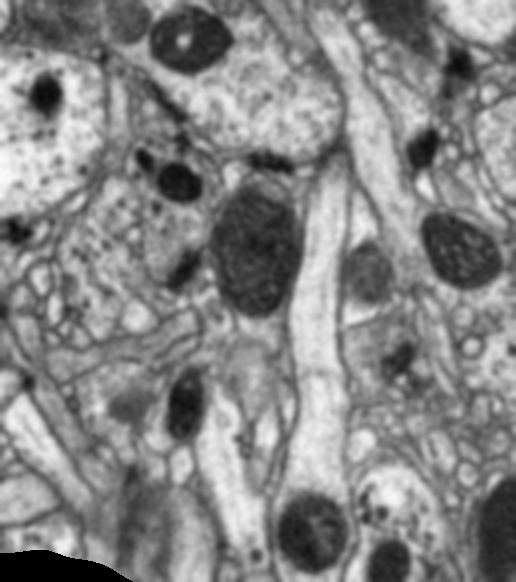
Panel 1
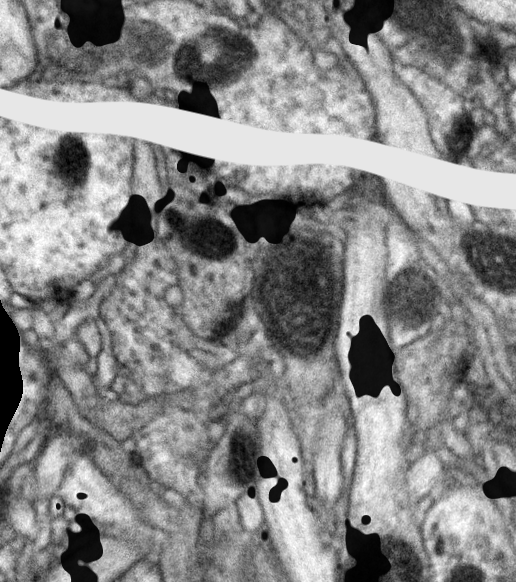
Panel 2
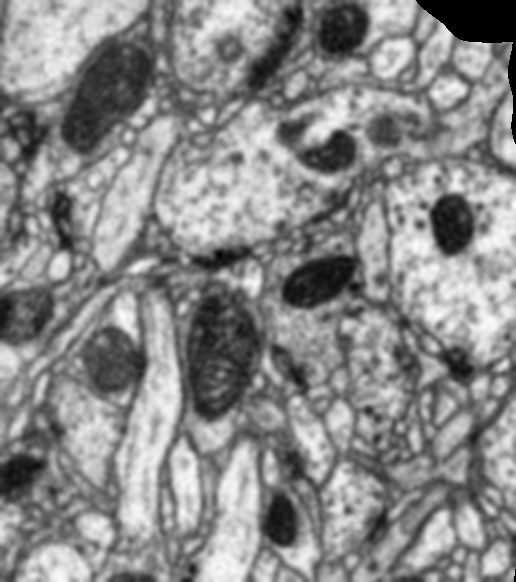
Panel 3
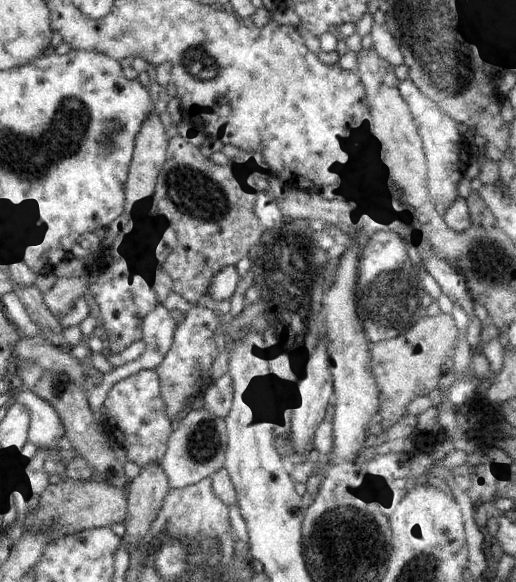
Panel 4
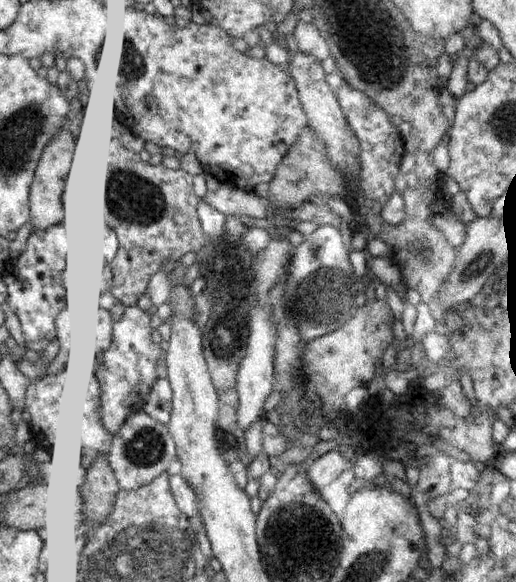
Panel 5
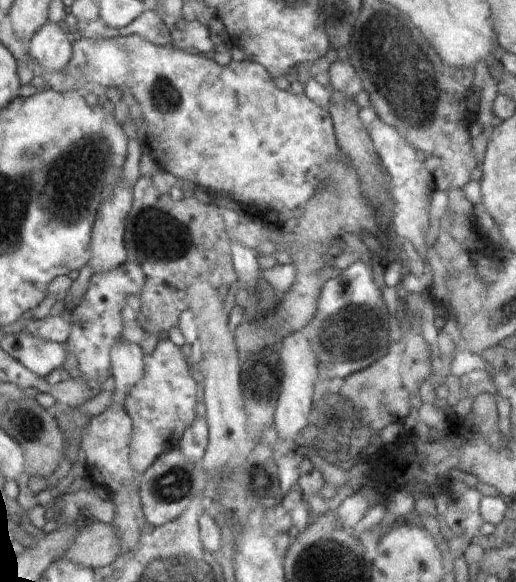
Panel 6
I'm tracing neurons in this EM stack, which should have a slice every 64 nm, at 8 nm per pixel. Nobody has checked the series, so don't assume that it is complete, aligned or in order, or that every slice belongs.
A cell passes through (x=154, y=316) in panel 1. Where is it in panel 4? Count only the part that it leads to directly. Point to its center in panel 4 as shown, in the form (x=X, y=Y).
(x=160, y=329)

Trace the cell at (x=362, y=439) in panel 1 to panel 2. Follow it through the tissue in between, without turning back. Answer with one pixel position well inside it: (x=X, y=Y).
(x=423, y=474)

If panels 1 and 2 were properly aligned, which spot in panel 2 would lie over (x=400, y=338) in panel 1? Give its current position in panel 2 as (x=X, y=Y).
(x=454, y=349)

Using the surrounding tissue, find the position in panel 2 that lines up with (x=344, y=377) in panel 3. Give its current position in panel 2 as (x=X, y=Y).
(x=173, y=328)

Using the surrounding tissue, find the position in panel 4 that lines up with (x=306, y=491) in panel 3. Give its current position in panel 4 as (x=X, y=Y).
(x=188, y=405)

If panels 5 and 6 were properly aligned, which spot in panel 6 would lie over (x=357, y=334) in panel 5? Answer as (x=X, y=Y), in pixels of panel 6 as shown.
(x=393, y=370)

